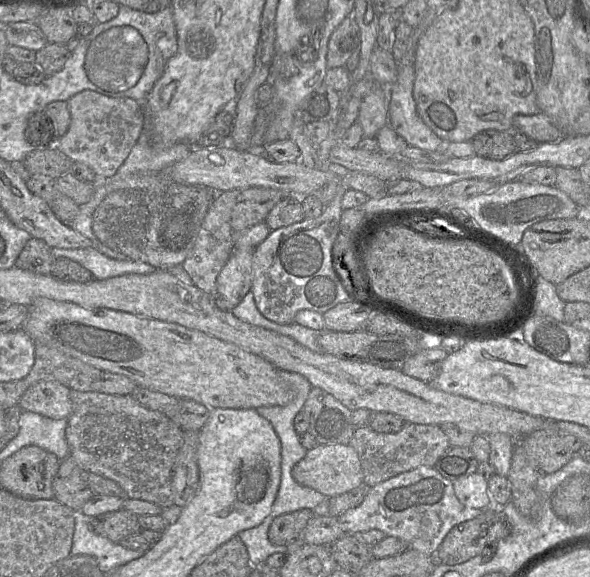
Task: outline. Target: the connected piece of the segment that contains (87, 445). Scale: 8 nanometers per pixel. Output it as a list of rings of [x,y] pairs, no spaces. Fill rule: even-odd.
[[[70,390],[70,399],[72,412],[66,427],[69,456],[61,461],[53,482],[54,499],[74,512],[79,512],[94,496],[87,484],[87,473],[91,472],[117,482],[125,491],[127,498],[153,502],[163,509],[173,505],[173,468],[184,442],[185,431],[163,413],[146,408],[131,395]]]

